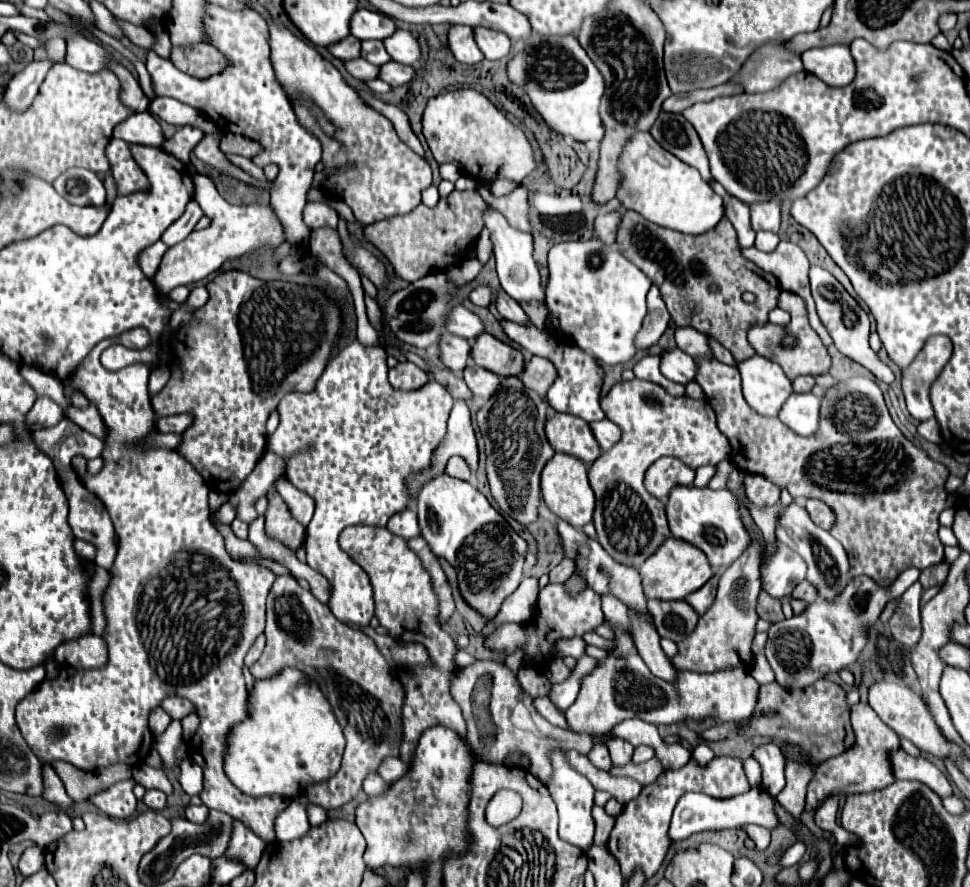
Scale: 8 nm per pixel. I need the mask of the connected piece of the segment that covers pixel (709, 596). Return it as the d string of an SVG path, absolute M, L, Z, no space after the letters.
M715 575L713 579L709 579L709 583L705 583L705 587L697 589L697 593L693 593L693 595L687 597L687 603L699 615L703 615L713 605L713 599L715 599L715 593L717 593L717 579L719 579L719 575Z

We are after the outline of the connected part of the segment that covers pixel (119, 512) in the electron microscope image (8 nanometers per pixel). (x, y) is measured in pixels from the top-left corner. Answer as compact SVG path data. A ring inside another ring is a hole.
M137 327L121 333L117 339L105 339L93 347L71 375L73 387L83 391L87 401L97 407L107 429L103 439L105 451L101 453L103 469L97 475L83 475L85 487L105 503L119 537L117 557L109 569L111 581L103 595L103 613L107 619L103 639L107 643L107 663L99 669L85 671L75 667L63 671L61 667L59 677L43 681L17 705L17 725L33 753L45 763L61 759L83 771L95 771L115 763L137 765L145 761L153 743L147 725L149 713L169 695L187 697L195 705L201 721L189 743L189 757L205 775L205 787L199 797L209 809L227 811L269 843L275 841L273 821L277 813L285 809L287 801L281 797L253 799L237 791L223 771L223 751L229 729L249 713L245 703L248 693L243 675L244 659L257 635L265 629L265 599L275 575L265 567L237 563L227 555L221 533L209 523L209 487L185 457L165 447L139 447L137 451L137 445L141 445L149 437L149 431L155 429L155 411L147 389L152 368L145 363L133 363L116 372L107 371L101 365L99 355L113 343L139 351L151 343L151 337L145 328Z

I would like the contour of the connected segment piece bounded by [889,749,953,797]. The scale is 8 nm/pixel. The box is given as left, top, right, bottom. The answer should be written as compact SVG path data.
M903 749L889 751L889 761L893 769L893 777L907 779L907 781L919 781L925 783L929 789L933 789L939 797L947 797L953 793L951 783L943 771L939 771L929 759L925 757L913 757L905 753Z

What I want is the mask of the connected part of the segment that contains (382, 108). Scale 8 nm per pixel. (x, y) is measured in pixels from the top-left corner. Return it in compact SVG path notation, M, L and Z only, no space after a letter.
M367 93L367 97L365 97L365 95L361 95L361 97L363 97L363 101L365 101L369 107L373 107L375 111L379 111L381 115L385 115L385 117L393 123L399 139L401 139L411 151L415 151L419 157L423 157L423 147L421 147L421 143L419 143L419 139L415 137L415 133L411 131L411 125L409 125L409 119L407 119L405 111L401 111L401 109L395 107L395 105L387 105L387 103L375 99L375 97L369 95L369 93Z

